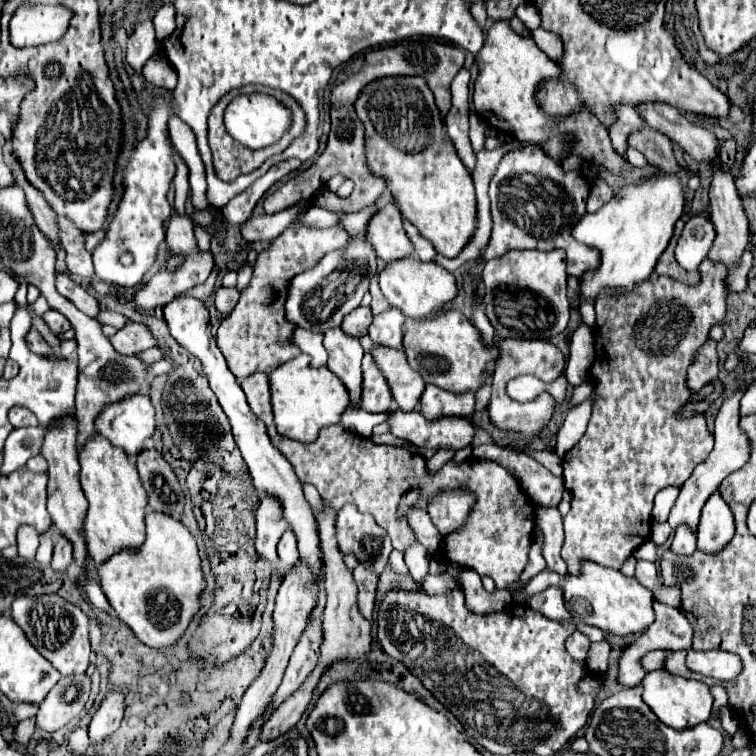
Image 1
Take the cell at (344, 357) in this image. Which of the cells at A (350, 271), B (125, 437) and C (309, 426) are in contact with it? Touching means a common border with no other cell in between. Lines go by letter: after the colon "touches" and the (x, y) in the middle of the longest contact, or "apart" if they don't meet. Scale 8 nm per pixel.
A: touches (331, 328)
B: apart
C: touches (341, 382)

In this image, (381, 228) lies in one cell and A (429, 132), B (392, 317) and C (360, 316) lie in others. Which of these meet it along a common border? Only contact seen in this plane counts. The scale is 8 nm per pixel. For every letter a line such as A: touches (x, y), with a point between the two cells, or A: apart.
A: touches (400, 211)
B: apart
C: apart

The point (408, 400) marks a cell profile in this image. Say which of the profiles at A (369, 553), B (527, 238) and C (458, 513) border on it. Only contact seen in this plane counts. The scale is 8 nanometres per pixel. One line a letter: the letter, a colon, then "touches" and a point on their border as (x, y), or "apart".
A: apart
B: apart
C: apart

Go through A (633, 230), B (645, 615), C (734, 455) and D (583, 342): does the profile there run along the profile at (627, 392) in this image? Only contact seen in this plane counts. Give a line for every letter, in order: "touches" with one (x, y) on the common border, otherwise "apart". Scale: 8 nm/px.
A: touches (637, 283)
B: touches (593, 562)
C: touches (701, 461)
D: touches (594, 352)

